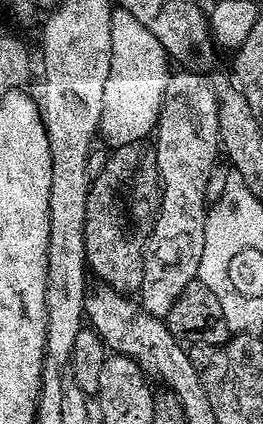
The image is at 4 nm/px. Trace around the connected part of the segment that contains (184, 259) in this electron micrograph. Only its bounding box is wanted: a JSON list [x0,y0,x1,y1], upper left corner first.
[139,68,221,320]

